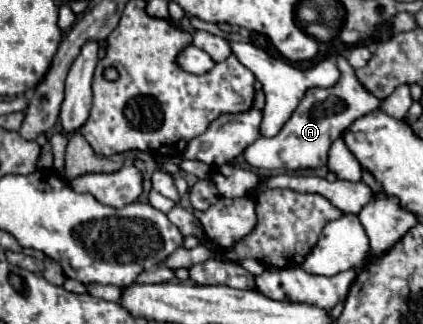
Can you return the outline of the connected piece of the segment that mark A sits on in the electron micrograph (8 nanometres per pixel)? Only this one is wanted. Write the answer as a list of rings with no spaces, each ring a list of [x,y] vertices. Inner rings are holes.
[[[345,56],[337,58],[337,66],[341,72],[341,78],[335,86],[329,88],[311,88],[297,110],[293,112],[291,120],[283,126],[283,130],[273,138],[257,138],[247,150],[245,160],[255,168],[285,168],[285,170],[299,170],[299,168],[317,168],[327,164],[327,152],[331,144],[341,138],[343,130],[351,126],[357,118],[361,118],[367,112],[373,112],[379,108],[381,100],[377,100],[371,92],[365,90],[365,86],[357,80],[355,70],[349,66]]]

